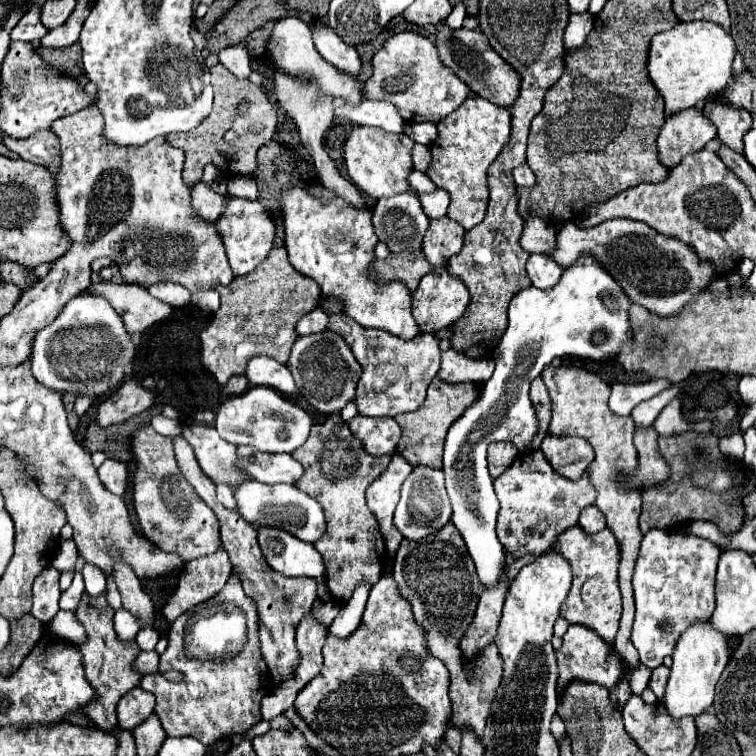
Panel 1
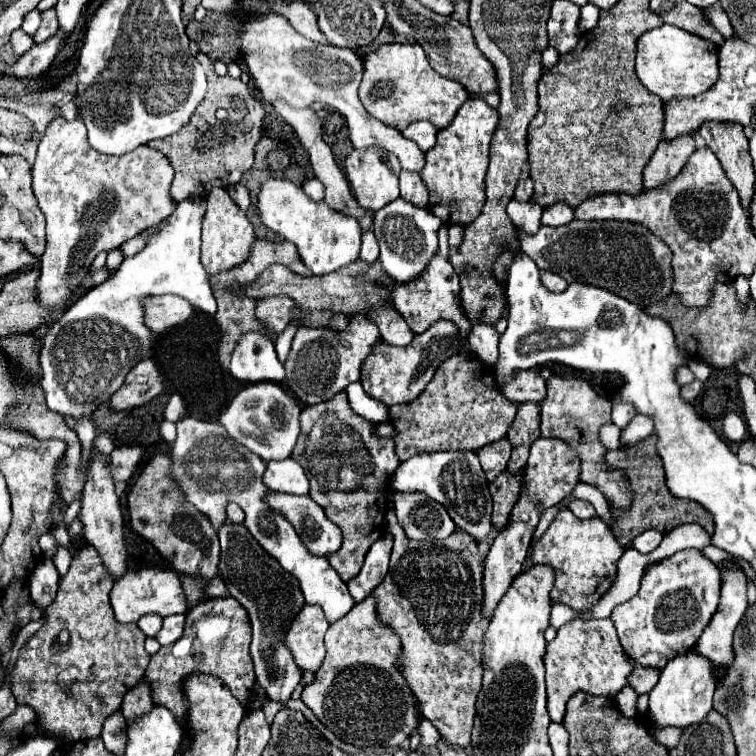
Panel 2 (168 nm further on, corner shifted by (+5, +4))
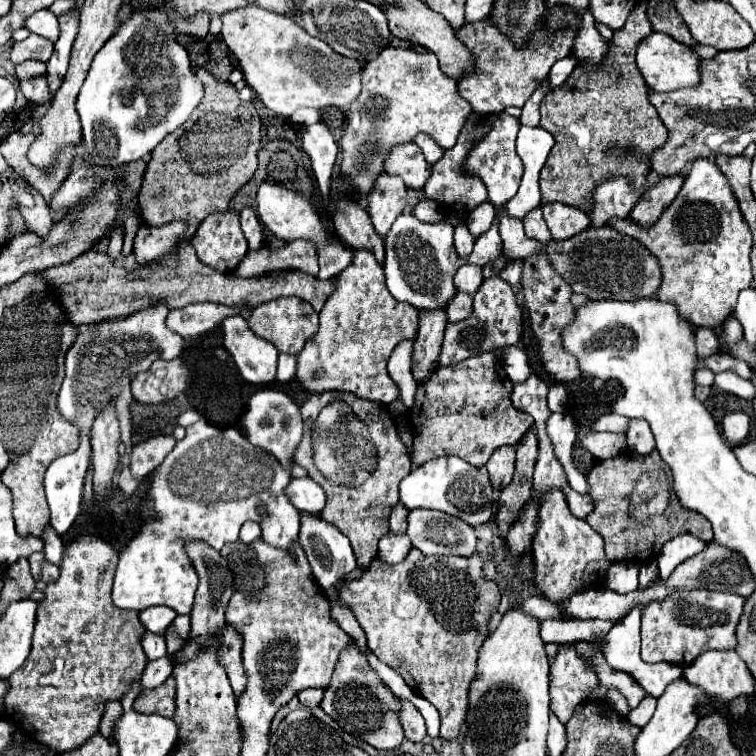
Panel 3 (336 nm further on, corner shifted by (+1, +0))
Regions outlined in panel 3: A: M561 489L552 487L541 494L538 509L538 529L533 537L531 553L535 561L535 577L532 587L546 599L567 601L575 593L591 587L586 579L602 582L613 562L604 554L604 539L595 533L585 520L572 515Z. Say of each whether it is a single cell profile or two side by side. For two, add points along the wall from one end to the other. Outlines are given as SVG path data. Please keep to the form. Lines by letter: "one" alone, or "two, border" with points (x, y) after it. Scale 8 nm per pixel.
A: one

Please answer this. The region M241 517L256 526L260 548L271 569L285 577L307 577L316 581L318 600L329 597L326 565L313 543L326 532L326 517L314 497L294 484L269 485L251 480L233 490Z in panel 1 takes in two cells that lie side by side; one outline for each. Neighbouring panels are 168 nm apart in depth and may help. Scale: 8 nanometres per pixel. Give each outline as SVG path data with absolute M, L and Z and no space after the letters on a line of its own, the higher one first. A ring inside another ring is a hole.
M251 480L234 487L233 493L239 514L253 526L279 527L301 541L312 544L326 532L326 517L321 505L294 484L269 485Z
M259 526L256 529L260 548L271 569L274 569L277 573L282 573L285 577L312 578L317 584L318 600L329 597L326 565L322 555L315 550L312 543L301 541L295 535L291 535L291 533L279 527Z

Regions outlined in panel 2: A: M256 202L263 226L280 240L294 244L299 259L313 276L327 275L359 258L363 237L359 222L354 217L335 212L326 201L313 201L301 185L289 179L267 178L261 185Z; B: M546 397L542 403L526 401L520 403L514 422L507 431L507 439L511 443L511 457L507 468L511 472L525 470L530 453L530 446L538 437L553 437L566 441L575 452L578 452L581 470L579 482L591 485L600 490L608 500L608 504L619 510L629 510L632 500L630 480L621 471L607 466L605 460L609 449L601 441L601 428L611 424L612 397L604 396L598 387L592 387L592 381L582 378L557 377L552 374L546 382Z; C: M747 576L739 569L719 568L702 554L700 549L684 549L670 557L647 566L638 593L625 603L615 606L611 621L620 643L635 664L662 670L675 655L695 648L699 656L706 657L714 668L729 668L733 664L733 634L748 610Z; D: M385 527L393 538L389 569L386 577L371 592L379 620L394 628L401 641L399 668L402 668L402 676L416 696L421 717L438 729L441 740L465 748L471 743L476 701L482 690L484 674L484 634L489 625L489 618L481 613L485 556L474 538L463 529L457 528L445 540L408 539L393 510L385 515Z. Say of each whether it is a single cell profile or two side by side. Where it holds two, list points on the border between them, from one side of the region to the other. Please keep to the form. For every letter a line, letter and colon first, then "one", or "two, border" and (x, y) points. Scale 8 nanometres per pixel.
A: one
B: two, border (540, 405), (539, 430), (541, 436)
C: two, border (720, 569), (718, 604), (708, 623), (701, 630), (695, 647)
D: one

